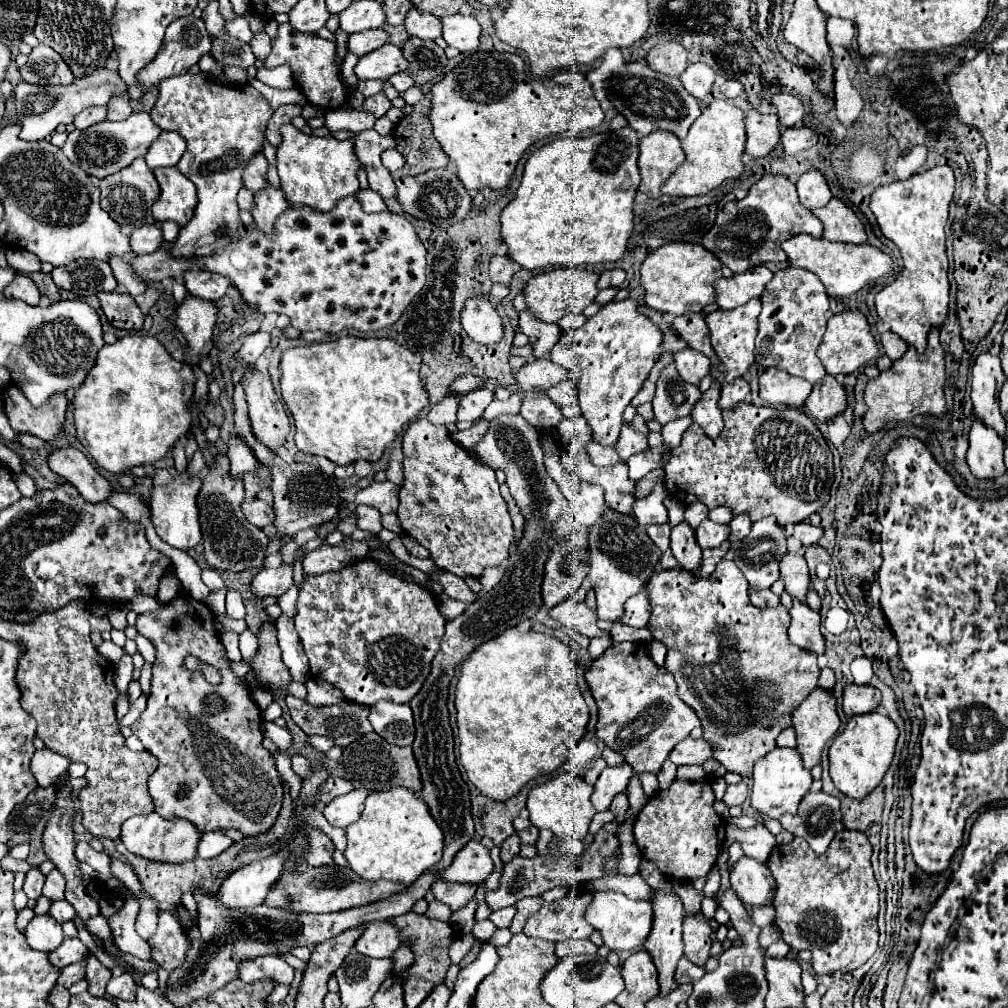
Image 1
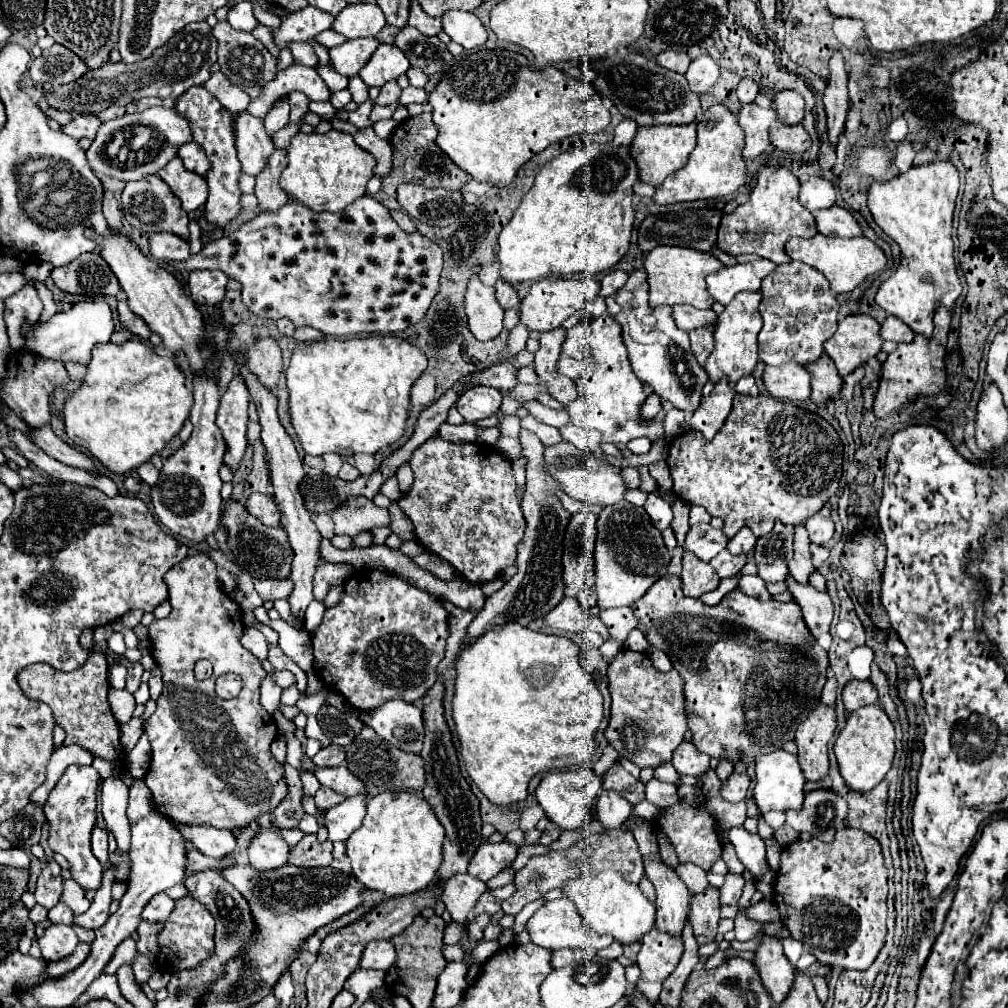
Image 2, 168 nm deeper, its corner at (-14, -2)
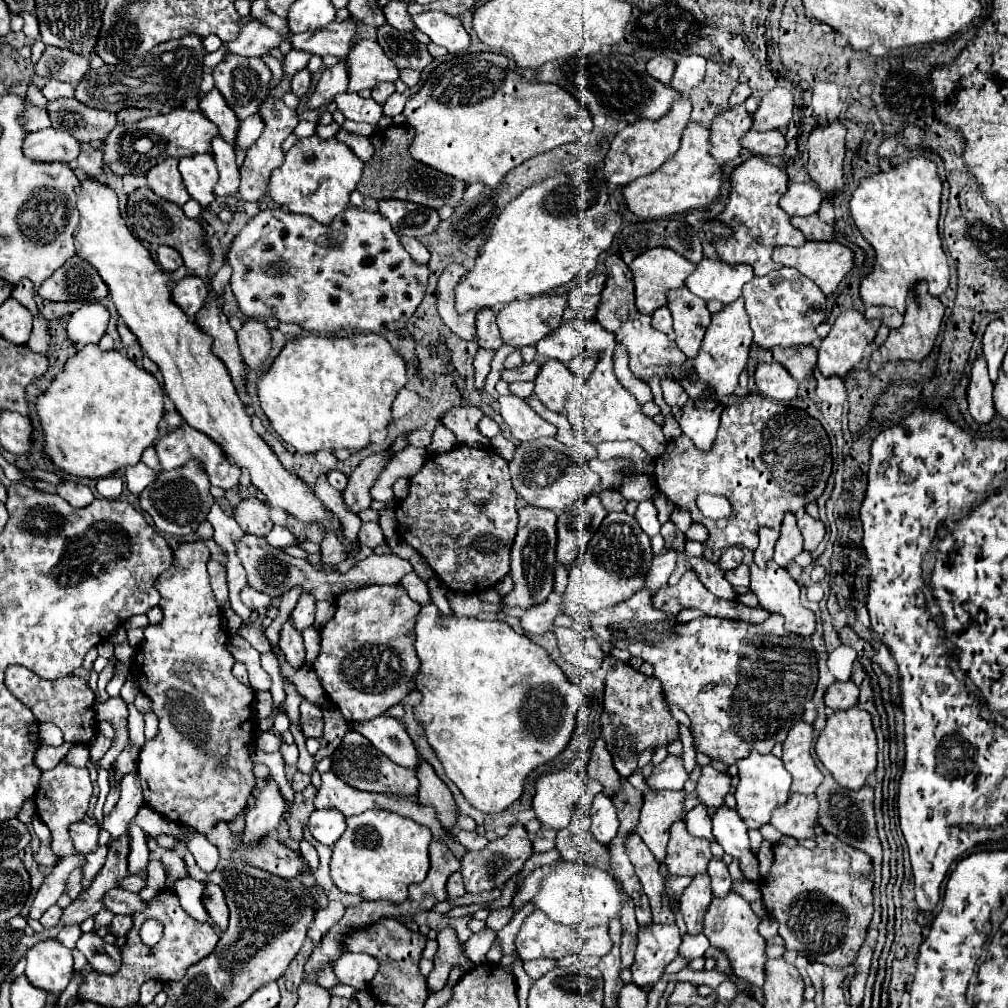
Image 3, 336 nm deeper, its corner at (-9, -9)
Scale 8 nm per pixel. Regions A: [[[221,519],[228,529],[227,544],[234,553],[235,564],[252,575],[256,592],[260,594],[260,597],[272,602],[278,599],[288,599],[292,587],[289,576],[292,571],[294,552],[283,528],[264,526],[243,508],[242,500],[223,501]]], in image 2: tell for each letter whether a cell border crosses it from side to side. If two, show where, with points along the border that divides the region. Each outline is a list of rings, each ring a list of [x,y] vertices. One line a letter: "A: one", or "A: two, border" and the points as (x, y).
A: two, border (253, 579), (271, 578), (288, 579)

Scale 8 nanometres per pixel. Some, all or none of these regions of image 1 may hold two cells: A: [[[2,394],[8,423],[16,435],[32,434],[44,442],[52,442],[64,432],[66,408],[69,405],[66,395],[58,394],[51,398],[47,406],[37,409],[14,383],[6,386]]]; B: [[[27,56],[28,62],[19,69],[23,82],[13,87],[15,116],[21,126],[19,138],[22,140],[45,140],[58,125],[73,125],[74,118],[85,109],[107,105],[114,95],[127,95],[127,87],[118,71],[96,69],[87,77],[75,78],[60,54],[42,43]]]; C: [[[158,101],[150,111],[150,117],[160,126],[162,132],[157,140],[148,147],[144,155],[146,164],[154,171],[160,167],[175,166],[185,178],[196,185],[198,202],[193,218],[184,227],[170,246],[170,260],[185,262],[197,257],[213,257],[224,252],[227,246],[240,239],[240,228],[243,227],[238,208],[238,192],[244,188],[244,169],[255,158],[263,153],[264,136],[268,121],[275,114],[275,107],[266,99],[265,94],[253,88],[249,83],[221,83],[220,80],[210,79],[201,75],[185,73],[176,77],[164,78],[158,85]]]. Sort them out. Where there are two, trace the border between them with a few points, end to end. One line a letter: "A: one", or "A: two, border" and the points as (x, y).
A: one
B: two, border (75, 78), (67, 85), (39, 85), (27, 81), (23, 82)
C: two, border (162, 130), (175, 130), (184, 140), (185, 150), (175, 165)

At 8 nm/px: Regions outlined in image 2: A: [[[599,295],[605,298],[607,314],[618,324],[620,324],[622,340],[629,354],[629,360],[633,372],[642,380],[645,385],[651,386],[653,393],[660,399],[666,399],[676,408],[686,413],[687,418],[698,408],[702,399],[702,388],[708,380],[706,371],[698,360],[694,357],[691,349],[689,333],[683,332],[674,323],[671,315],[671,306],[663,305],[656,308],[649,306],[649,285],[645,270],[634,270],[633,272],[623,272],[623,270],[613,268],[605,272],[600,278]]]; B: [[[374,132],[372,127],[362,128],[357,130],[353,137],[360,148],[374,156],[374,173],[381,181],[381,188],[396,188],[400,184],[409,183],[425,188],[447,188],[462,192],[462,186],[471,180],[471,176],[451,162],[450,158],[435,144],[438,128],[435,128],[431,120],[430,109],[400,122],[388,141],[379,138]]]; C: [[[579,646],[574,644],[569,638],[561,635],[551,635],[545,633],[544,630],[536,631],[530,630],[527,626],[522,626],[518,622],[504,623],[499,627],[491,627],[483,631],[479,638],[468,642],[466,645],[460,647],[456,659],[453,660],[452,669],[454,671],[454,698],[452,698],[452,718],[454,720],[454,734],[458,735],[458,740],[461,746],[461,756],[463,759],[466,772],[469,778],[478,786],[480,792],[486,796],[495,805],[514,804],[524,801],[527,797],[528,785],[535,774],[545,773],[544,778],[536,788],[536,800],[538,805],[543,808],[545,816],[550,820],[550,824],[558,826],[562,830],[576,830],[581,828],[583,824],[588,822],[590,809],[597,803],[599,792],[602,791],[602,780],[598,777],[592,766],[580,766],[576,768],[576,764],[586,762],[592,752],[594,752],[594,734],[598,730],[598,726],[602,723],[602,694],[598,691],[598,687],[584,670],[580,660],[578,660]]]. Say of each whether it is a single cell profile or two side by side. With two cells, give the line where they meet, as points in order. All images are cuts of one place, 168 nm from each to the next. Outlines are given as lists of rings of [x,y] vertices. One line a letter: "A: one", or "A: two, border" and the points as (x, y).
A: two, border (628, 273), (626, 281), (605, 299)
B: two, border (387, 141), (390, 146), (391, 167), (385, 175), (379, 177)
C: two, border (575, 768), (559, 768), (548, 770), (545, 773)

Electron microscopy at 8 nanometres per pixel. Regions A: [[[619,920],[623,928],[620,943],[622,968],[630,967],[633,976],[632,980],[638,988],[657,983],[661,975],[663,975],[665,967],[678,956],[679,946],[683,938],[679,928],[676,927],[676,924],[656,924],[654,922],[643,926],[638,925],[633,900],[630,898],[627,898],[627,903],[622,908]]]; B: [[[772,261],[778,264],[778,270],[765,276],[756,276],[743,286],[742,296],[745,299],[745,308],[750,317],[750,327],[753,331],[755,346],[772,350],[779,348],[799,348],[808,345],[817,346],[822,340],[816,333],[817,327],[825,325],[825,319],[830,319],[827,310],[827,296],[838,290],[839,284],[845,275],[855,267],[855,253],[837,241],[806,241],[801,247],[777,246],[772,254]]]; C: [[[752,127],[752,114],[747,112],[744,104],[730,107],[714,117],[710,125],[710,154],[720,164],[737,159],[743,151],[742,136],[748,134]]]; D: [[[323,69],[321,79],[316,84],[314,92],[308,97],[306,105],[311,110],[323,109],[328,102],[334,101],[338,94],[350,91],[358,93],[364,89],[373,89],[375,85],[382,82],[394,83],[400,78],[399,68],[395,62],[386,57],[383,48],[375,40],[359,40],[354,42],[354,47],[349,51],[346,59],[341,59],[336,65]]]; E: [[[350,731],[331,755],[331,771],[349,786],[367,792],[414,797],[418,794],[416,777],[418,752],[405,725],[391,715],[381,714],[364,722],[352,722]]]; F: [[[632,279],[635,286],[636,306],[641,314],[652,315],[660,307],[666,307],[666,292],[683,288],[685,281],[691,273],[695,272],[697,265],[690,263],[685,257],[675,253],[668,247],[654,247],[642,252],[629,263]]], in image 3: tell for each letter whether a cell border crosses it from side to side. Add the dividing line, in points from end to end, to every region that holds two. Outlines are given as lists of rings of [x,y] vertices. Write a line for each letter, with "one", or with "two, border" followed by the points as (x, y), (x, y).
A: two, border (639, 925), (633, 961), (630, 966)
B: two, border (779, 267), (781, 265), (796, 268), (810, 278), (826, 296)
C: one
D: two, border (345, 59), (348, 65), (347, 90)
E: two, border (351, 729), (360, 732), (382, 753), (398, 764), (415, 770)
F: one

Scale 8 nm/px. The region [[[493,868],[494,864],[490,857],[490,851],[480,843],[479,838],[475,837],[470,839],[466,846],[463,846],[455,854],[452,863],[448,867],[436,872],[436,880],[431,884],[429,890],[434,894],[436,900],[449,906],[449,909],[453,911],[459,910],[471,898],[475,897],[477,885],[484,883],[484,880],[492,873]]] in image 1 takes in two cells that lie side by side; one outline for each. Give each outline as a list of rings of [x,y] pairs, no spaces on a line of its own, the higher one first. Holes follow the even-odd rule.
[[[475,837],[455,854],[448,867],[436,872],[436,880],[480,885],[490,876],[493,868],[490,851]]]
[[[435,880],[429,888],[436,900],[443,902],[453,911],[459,910],[471,898],[475,897],[476,889],[477,885],[450,883],[441,880]]]

